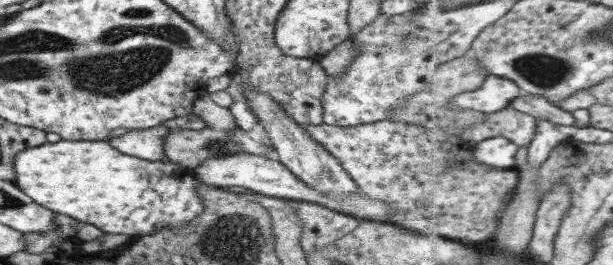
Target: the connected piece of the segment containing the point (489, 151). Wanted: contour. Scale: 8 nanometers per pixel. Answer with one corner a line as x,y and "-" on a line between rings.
493,137
473,145
475,156
481,162
502,170
516,169
520,146
508,137

